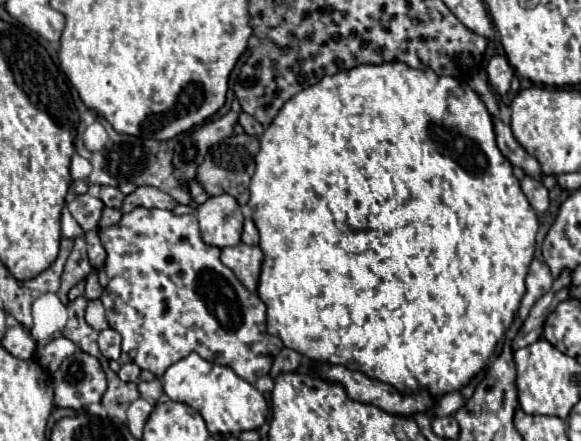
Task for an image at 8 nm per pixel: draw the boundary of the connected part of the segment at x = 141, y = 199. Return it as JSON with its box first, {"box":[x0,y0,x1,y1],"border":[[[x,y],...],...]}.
{"box":[121,187,175,214],"border":[[[137,187],[133,193],[125,197],[125,201],[121,207],[123,214],[129,213],[137,207],[145,207],[145,209],[173,209],[175,201],[171,201],[171,197],[155,187]]]}

